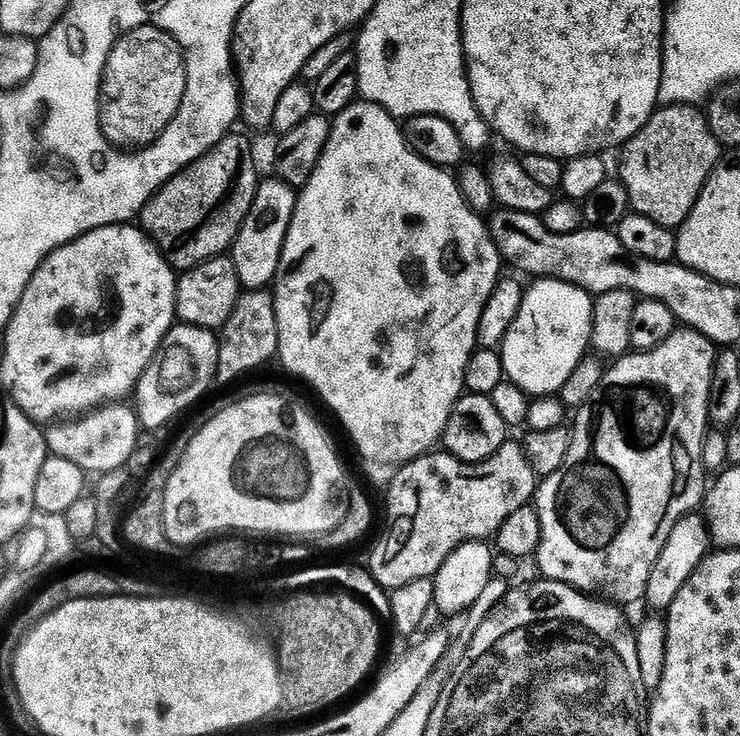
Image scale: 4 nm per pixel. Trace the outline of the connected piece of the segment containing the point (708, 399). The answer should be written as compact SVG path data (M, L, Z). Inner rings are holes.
M677 327L676 331L658 346L649 352L629 351L627 356L621 356L615 361L613 368L605 371L600 386L630 386L640 382L660 382L670 384L674 398L692 396L690 406L696 416L696 422L710 422L708 411L712 405L712 388L715 382L716 363L718 357L717 345L698 334L692 328Z

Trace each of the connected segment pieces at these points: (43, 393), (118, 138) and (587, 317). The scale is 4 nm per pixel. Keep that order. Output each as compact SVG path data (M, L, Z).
M111 224L105 228L99 228L88 232L85 236L79 236L71 240L69 244L52 252L44 260L44 265L32 276L22 298L16 303L16 313L6 329L6 354L2 356L2 362L8 367L8 373L12 377L16 396L19 396L20 404L38 417L40 422L56 422L69 414L83 414L91 409L99 408L105 402L116 402L124 395L131 393L144 378L144 372L156 359L156 352L160 349L160 343L164 341L165 334L177 323L176 318L176 282L178 276L168 257L157 248L151 236L143 227L127 224Z
M140 30L128 36L104 68L104 106L100 124L112 148L139 150L151 146L163 134L182 106L188 81L184 49L170 30Z
M540 278L529 283L522 298L522 306L518 310L518 318L514 318L514 326L510 326L502 345L505 377L532 398L559 394L562 386L566 386L566 378L574 374L574 366L578 366L578 362L582 362L589 355L593 303L592 293L570 282Z

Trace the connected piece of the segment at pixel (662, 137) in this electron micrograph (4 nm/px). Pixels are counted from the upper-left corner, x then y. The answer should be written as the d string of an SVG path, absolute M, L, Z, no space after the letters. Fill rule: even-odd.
M690 104L657 107L646 126L619 153L618 178L626 186L631 211L663 228L679 230L690 210L694 210L710 174L721 163L720 151L720 139L710 130L708 117L699 107Z

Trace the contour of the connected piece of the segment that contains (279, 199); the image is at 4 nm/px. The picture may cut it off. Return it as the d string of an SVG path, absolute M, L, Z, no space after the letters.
M275 178L261 179L254 194L254 206L250 206L250 214L246 214L246 222L242 222L242 230L236 235L230 249L238 278L245 289L267 289L280 273L280 259L290 222L294 218L297 195L297 189L291 188L286 182Z

